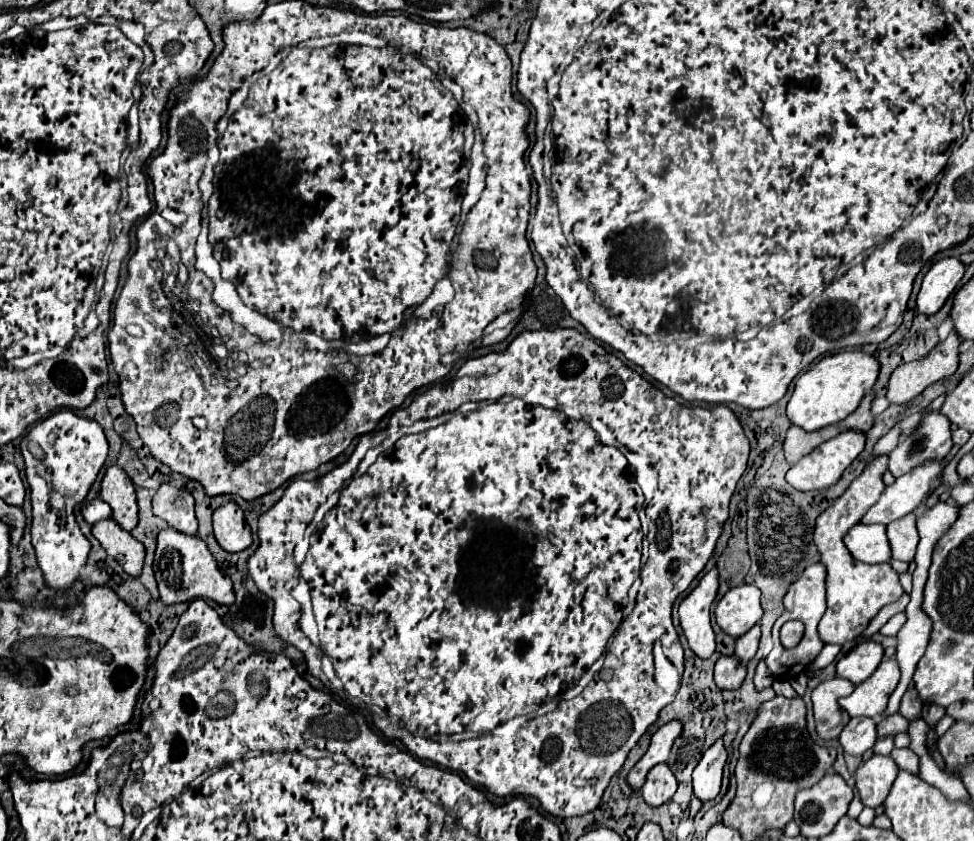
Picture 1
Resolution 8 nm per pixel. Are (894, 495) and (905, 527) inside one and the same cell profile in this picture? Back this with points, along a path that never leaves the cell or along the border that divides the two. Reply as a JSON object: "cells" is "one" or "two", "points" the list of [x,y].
{"cells":"two","points":[[887,526],[889,523],[897,521],[897,519],[901,519],[901,517],[904,517],[909,513],[917,512]]}

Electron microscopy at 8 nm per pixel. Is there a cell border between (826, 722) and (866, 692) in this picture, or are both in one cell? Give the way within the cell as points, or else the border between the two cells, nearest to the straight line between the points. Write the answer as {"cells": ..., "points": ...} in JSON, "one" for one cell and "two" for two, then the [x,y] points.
{"cells":"two","points":[[847,711],[845,711],[845,709],[843,709],[843,707],[839,705],[839,701],[843,697],[848,697],[855,690],[856,686]]}

